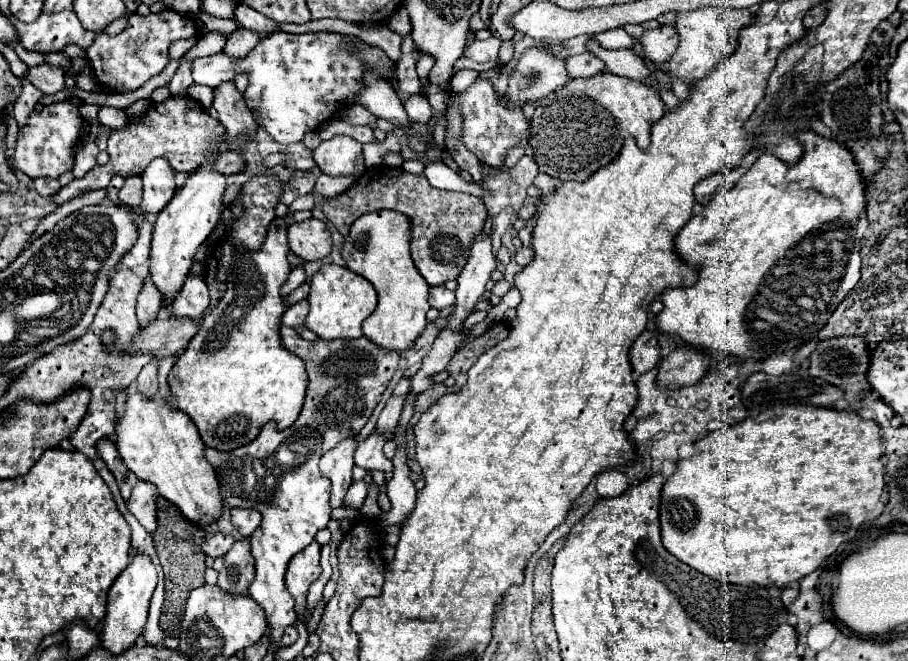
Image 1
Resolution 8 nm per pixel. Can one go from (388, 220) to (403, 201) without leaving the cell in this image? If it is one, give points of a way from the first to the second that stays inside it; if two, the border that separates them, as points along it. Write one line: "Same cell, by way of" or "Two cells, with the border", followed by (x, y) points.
Two cells, with the border (345, 237), (349, 235), (355, 220), (365, 214), (379, 210), (400, 212), (409, 219), (411, 225), (410, 251), (416, 268)

